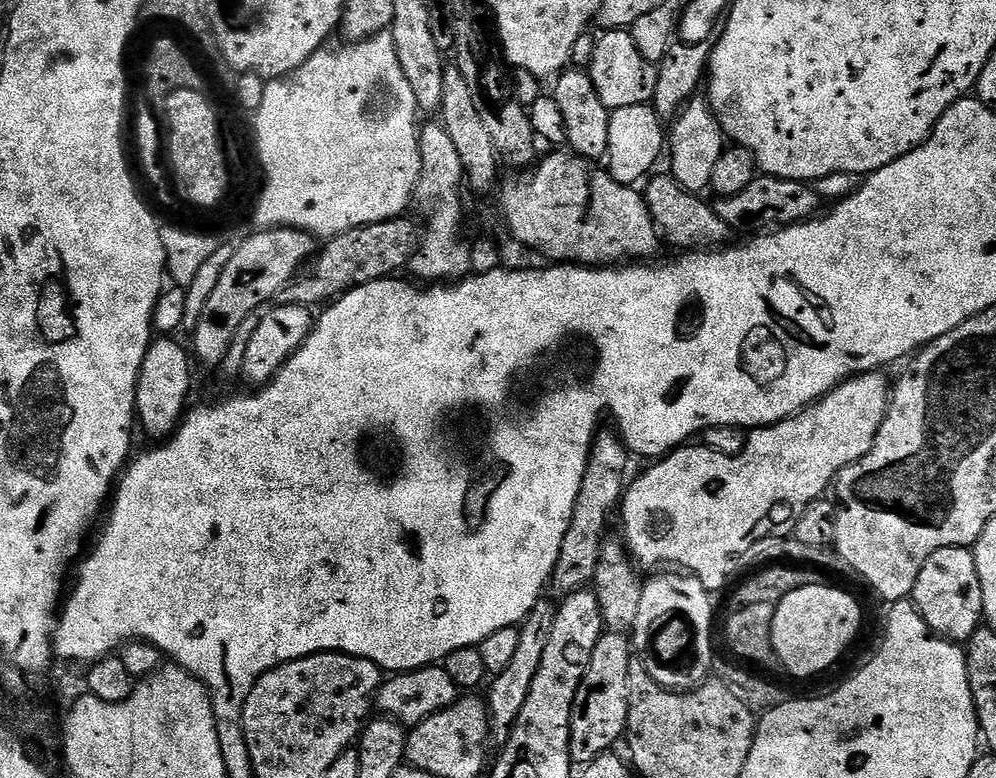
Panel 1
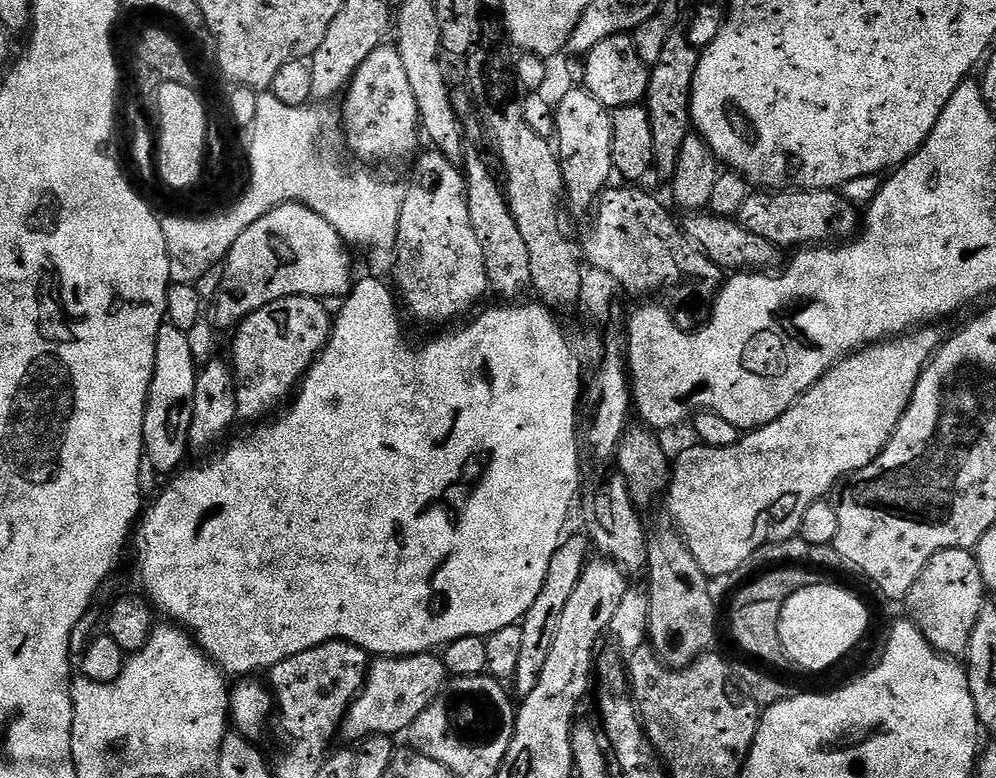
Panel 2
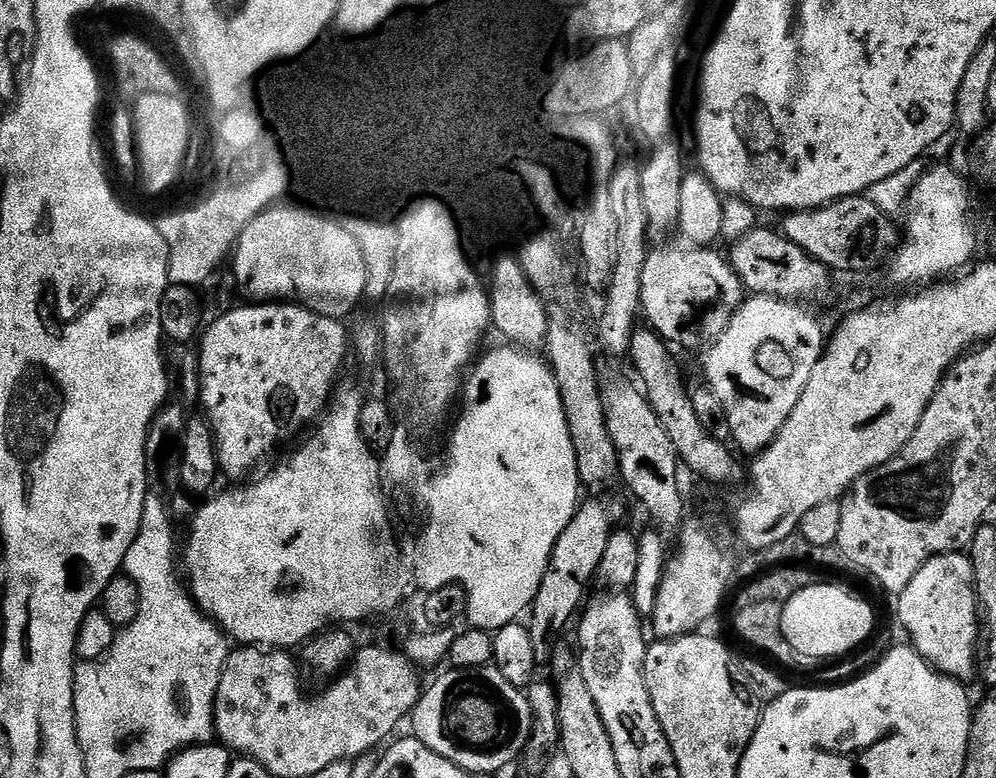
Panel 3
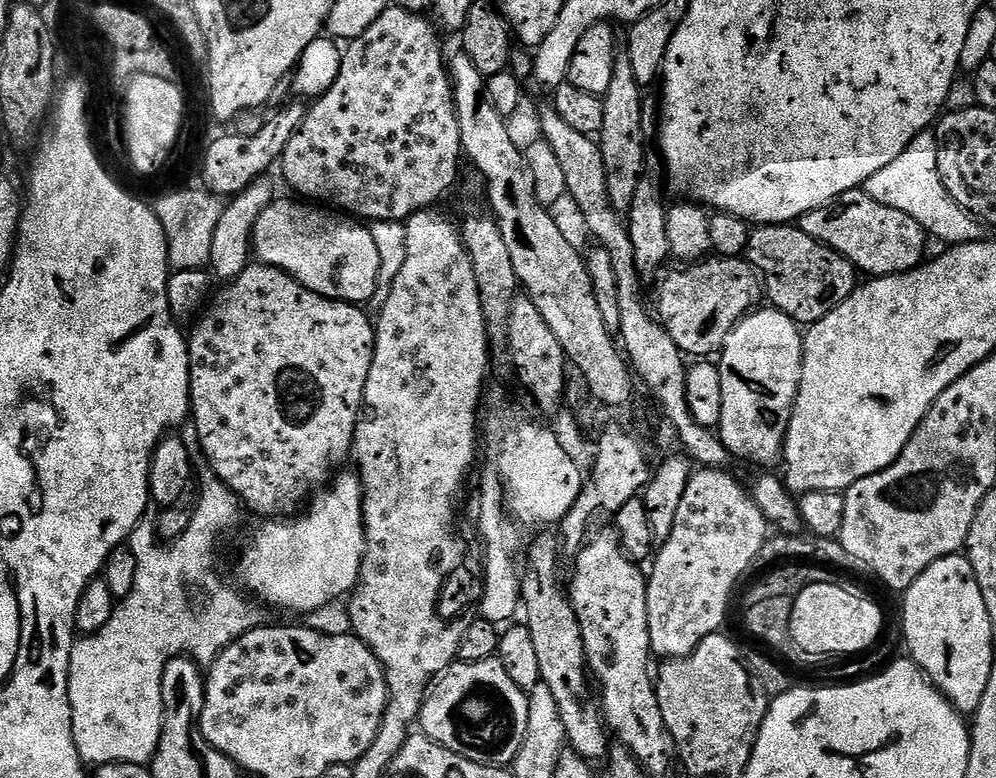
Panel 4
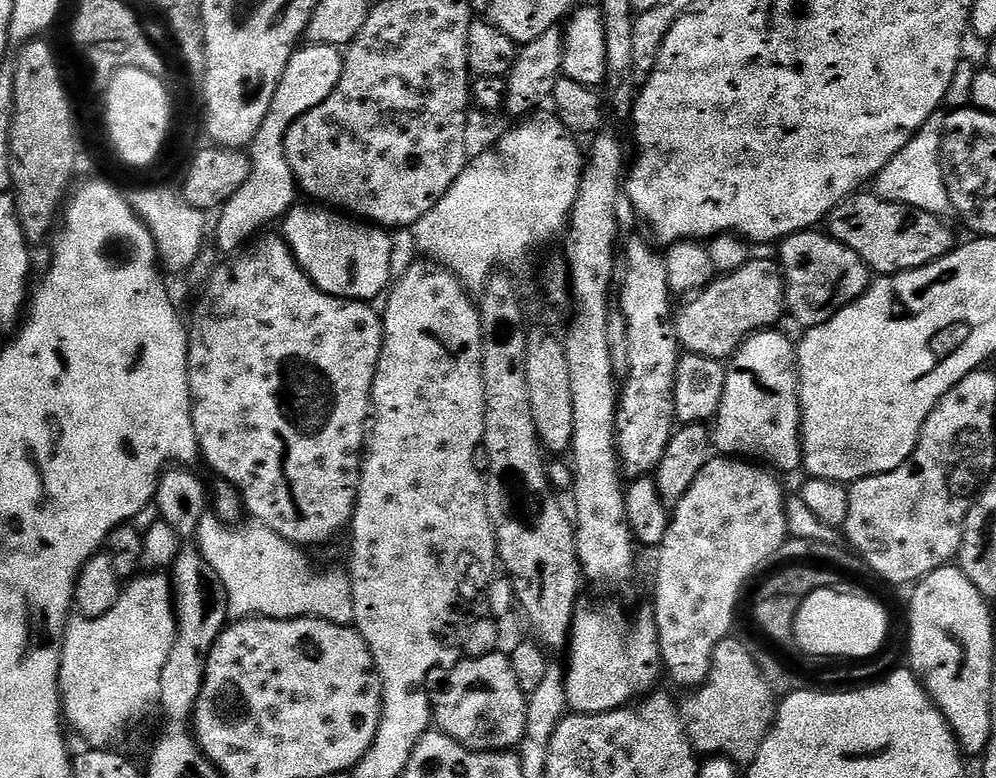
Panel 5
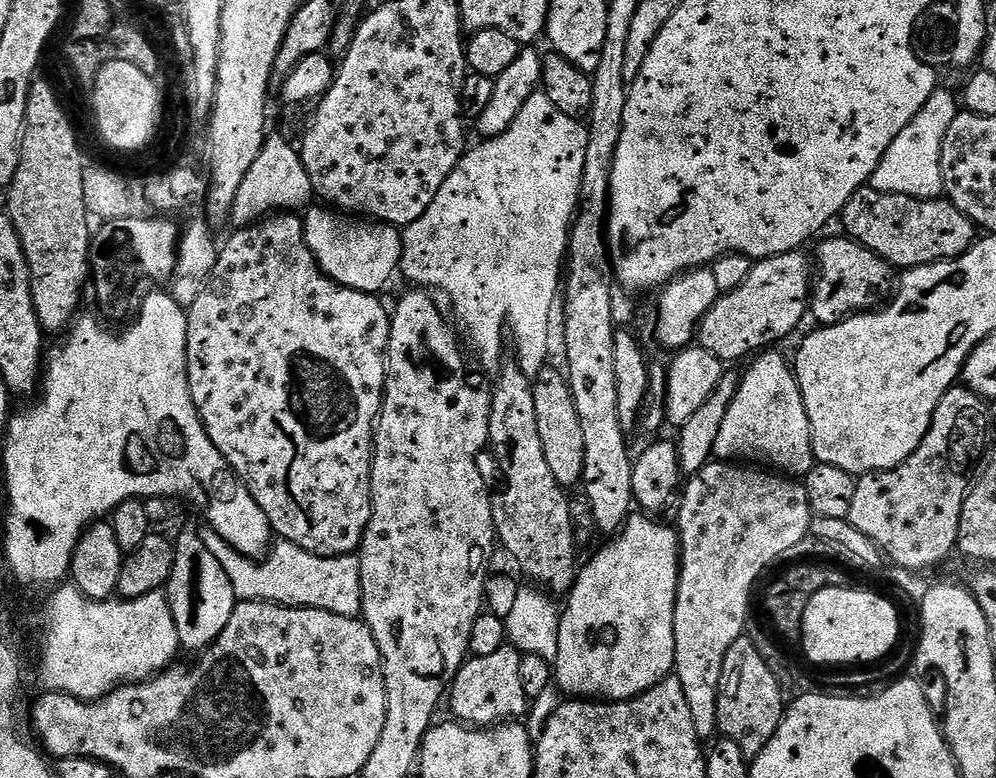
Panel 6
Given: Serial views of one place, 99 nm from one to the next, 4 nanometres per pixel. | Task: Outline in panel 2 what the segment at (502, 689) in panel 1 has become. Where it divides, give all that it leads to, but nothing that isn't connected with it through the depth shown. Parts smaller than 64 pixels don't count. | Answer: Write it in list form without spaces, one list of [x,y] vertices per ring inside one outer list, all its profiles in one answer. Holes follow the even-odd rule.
[[[587,535],[570,536],[561,543],[554,558],[550,558],[550,570],[546,570],[546,582],[542,582],[542,590],[538,590],[538,598],[534,598],[534,606],[530,606],[530,610],[524,615],[520,624],[522,655],[518,661],[518,670],[511,681],[516,687],[515,695],[520,698],[530,694],[530,690],[538,686],[538,678],[546,666],[546,657],[554,646],[554,634],[558,634],[558,621],[562,618],[566,602],[570,594],[574,594],[574,586],[578,586],[578,578],[582,578],[582,570],[590,559],[590,541]]]

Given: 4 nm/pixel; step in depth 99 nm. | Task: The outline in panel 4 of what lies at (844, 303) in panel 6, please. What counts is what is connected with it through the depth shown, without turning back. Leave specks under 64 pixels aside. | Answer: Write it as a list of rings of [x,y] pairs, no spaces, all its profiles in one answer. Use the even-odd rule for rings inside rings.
[[[766,224],[753,227],[748,234],[746,259],[762,281],[767,303],[777,312],[795,320],[800,326],[811,326],[826,318],[830,310],[842,306],[842,302],[846,302],[846,298],[850,298],[850,294],[858,287],[856,267],[845,256],[818,243],[814,238],[810,238],[810,234],[792,224]]]

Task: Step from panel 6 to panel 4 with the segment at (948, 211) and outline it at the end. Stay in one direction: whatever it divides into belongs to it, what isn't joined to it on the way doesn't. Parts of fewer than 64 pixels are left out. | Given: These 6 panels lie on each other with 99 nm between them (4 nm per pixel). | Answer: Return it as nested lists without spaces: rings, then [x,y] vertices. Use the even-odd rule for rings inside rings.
[[[863,190],[842,194],[831,204],[803,216],[798,221],[798,226],[806,234],[810,234],[810,238],[814,238],[830,250],[845,256],[856,267],[857,273],[864,275],[865,272],[865,277],[868,278],[896,276],[900,272],[909,272],[920,267],[925,259],[926,233],[924,228],[918,226],[918,222],[914,222],[914,218],[910,218],[910,214],[902,214],[902,210],[894,210],[890,206],[882,206],[882,202],[874,202],[874,198],[870,198]]]

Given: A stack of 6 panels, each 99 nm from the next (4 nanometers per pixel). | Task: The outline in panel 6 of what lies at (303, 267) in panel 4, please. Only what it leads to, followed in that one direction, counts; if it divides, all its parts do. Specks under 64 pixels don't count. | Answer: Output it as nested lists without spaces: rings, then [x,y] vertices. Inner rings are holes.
[[[311,207],[303,217],[304,233],[323,272],[340,285],[359,292],[376,294],[382,291],[380,289],[399,271],[403,233],[395,225],[316,207]]]

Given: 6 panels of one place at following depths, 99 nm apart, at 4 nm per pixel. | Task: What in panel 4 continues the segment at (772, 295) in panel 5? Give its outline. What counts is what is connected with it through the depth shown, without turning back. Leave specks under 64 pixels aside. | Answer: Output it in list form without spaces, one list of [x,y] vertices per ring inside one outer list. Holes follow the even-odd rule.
[[[705,258],[677,268],[680,269],[670,273],[656,288],[655,315],[685,357],[711,357],[708,355],[711,352],[712,355],[719,353],[726,338],[736,329],[737,324],[761,303],[759,302],[762,300],[761,281],[754,275],[752,265],[744,258]]]

